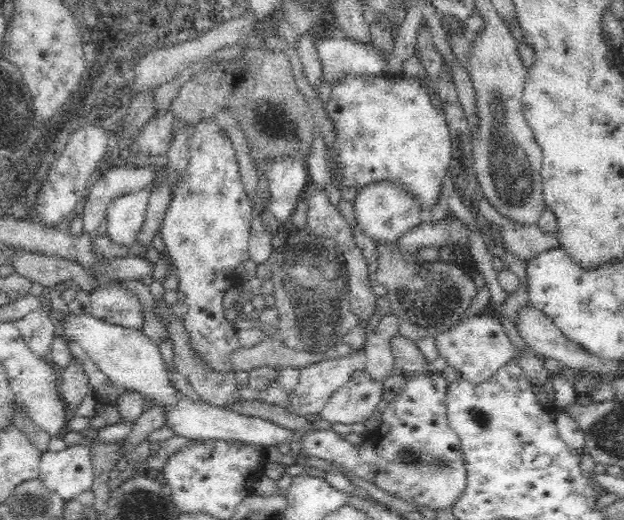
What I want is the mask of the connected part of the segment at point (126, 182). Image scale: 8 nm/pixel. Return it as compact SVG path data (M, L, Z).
M127 165L114 167L102 174L81 204L84 216L83 232L92 232L105 221L108 205L126 193L150 189L154 180L154 169L150 166Z

